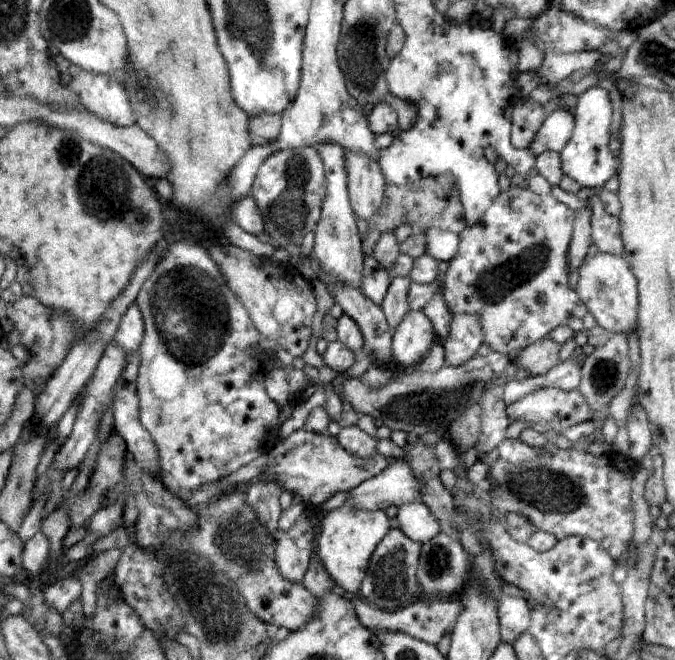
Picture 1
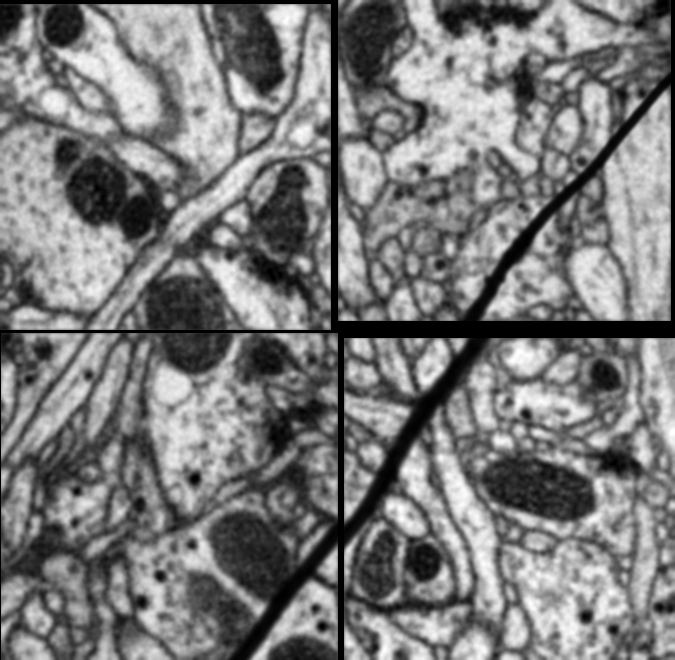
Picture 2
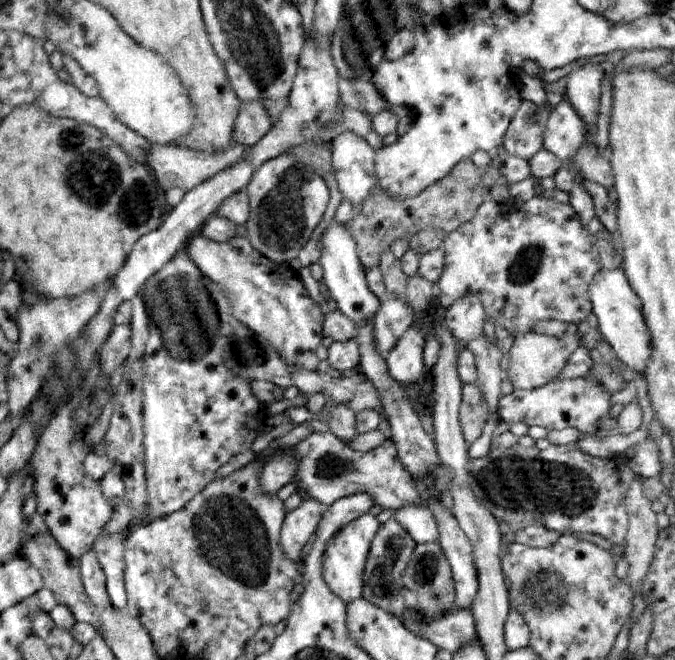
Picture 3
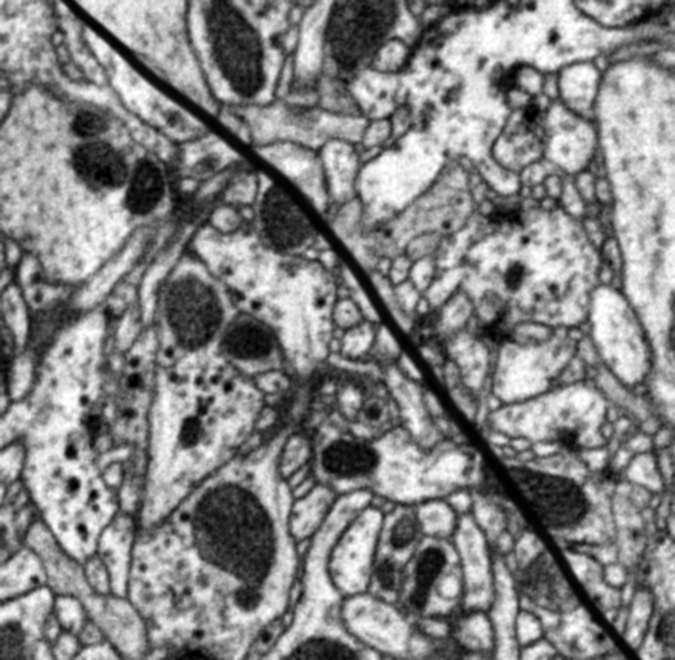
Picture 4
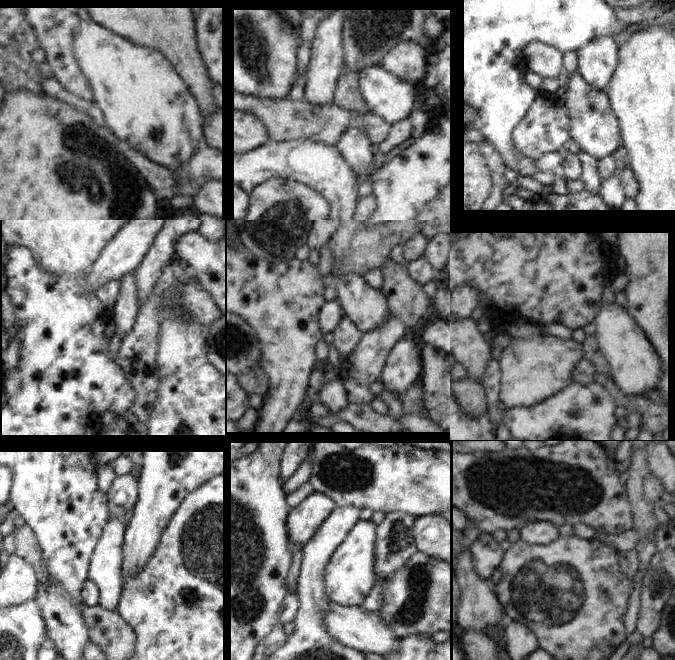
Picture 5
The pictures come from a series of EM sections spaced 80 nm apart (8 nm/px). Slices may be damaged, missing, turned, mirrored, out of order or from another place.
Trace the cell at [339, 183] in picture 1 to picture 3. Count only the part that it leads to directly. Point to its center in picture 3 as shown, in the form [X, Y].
[346, 277]

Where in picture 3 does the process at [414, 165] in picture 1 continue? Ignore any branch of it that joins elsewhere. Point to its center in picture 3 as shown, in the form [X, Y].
[462, 79]

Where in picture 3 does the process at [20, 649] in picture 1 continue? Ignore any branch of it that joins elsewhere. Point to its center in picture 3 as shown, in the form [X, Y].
[36, 652]

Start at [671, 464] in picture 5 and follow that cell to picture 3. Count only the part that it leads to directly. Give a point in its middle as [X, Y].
[646, 463]

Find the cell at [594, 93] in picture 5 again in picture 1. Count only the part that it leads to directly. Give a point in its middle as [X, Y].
[556, 132]

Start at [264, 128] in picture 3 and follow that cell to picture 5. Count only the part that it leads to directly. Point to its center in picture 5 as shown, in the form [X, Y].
[239, 133]

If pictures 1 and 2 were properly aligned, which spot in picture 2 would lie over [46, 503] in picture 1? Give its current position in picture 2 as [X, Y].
[50, 508]

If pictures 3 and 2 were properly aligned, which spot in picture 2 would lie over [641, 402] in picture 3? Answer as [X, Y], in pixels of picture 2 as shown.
[640, 404]

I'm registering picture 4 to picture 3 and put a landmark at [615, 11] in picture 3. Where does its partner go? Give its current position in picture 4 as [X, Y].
[610, 15]

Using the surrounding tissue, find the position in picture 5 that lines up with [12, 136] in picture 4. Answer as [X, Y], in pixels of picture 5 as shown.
[0, 151]

